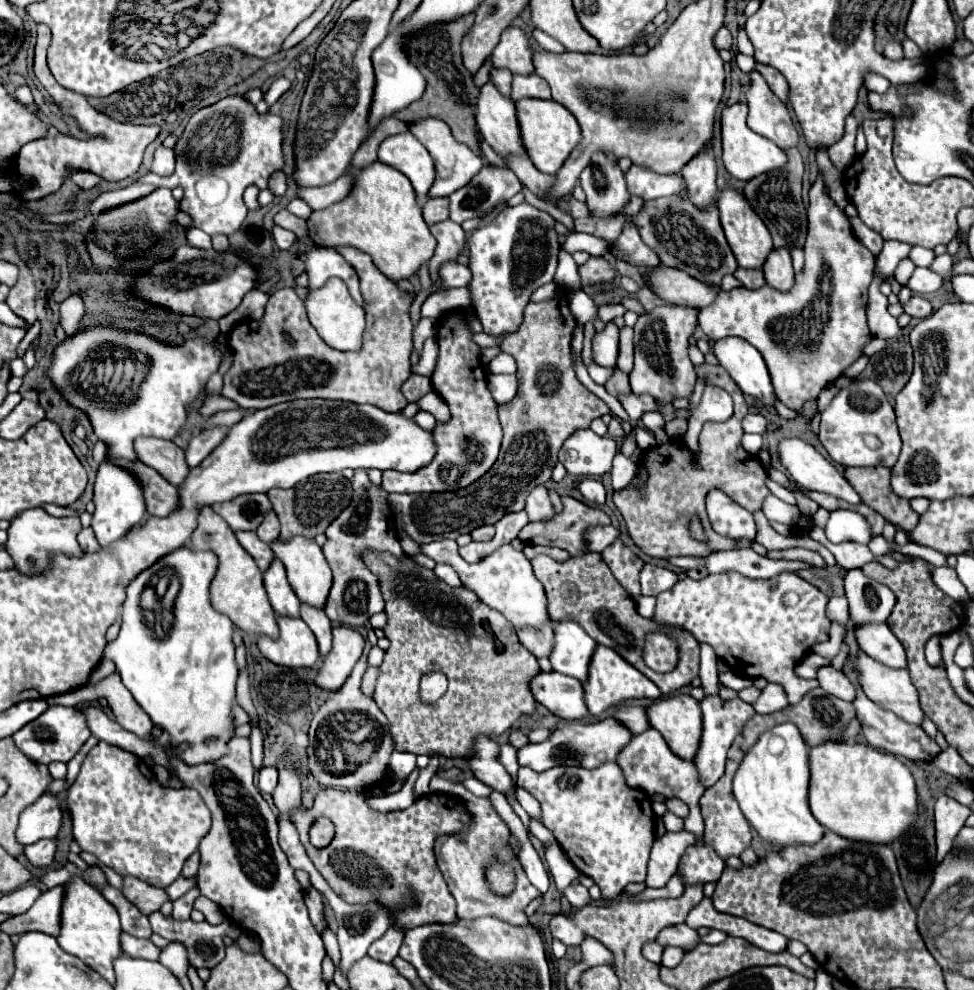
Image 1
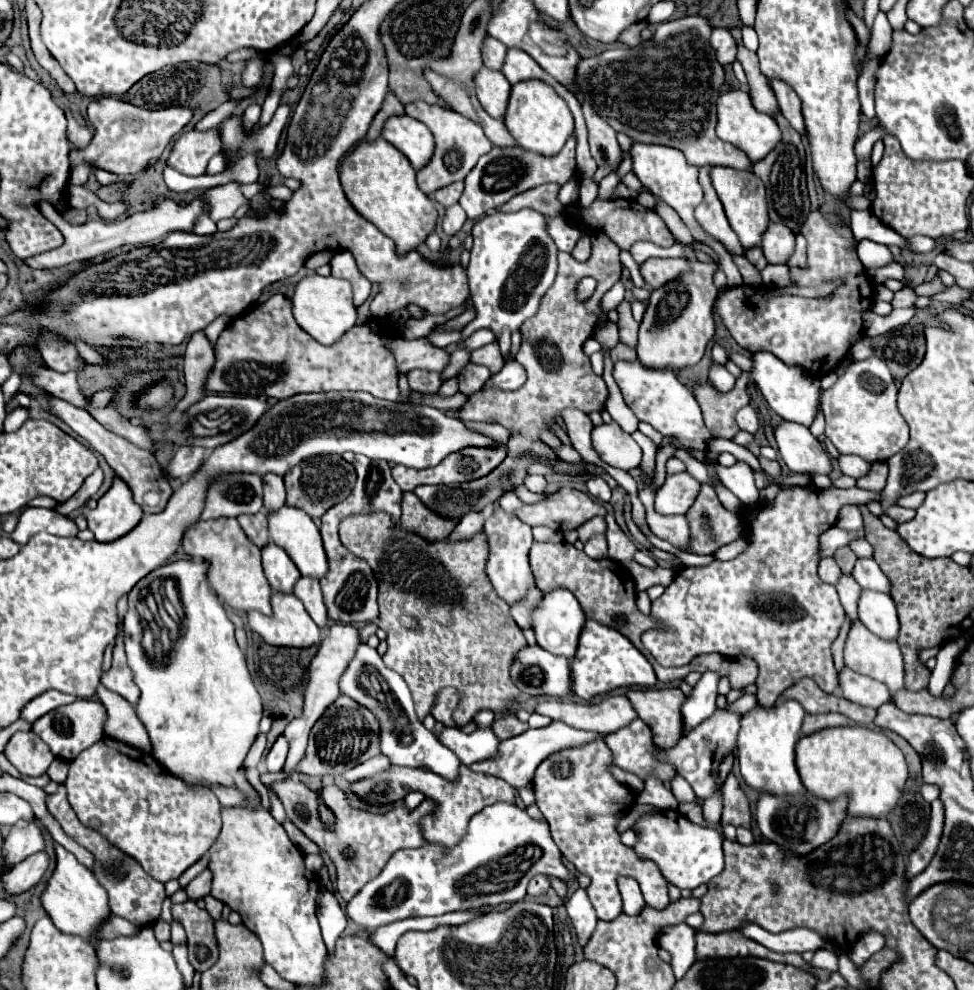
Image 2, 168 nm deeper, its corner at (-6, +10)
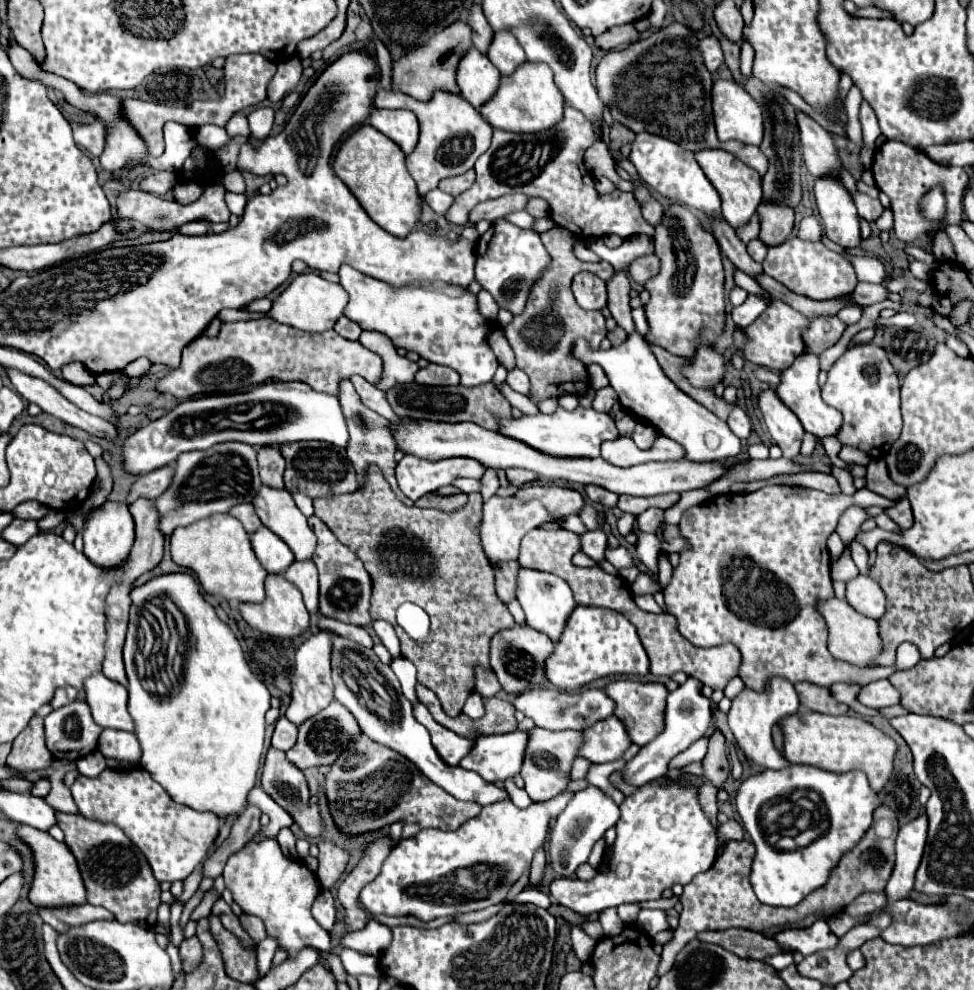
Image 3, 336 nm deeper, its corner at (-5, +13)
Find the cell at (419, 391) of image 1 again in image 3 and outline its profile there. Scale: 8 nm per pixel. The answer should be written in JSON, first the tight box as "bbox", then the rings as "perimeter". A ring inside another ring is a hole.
{"bbox":[415,365,459,385],"perimeter":[[[427,365],[425,369],[419,369],[415,375],[415,381],[421,385],[457,385],[459,383],[459,373],[441,367],[441,365]]]}

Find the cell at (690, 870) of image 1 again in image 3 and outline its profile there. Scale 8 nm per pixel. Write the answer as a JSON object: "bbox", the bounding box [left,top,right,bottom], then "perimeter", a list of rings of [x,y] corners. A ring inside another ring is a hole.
{"bbox":[551,769,717,917],"perimeter":[[[667,769],[665,777],[669,779],[667,785],[661,783],[649,783],[639,787],[635,793],[627,795],[619,809],[621,819],[617,823],[617,839],[613,843],[613,853],[607,873],[597,873],[591,881],[581,881],[573,877],[555,879],[551,883],[551,895],[557,899],[559,905],[571,909],[573,913],[581,917],[589,917],[591,913],[601,913],[609,907],[619,907],[621,903],[637,903],[637,901],[651,901],[659,899],[663,889],[673,887],[675,883],[687,885],[695,875],[711,869],[717,857],[717,837],[713,831],[711,819],[703,813],[699,805],[699,787],[681,781],[679,769]]]}

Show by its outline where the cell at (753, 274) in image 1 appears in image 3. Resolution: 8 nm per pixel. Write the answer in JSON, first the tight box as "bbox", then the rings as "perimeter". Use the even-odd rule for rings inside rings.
{"bbox":[747,239,767,263],"perimeter":[[[753,239],[753,241],[747,243],[747,251],[753,257],[753,261],[761,263],[765,259],[765,255],[767,255],[767,245],[761,239]]]}

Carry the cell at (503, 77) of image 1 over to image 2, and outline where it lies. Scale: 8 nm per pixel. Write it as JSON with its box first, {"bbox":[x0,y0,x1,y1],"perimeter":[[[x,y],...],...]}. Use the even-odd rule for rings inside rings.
{"bbox":[482,36,508,70],"perimeter":[[[488,36],[484,42],[484,48],[482,48],[484,66],[488,66],[490,70],[502,70],[504,60],[506,60],[506,52],[508,52],[508,48],[502,46],[502,42]]]}

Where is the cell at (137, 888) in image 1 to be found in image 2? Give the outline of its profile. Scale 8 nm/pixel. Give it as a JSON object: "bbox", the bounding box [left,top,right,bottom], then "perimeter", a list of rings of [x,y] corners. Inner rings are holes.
{"bbox":[46,786,166,926],"perimeter":[[[60,786],[60,790],[58,790],[56,794],[48,796],[46,804],[48,804],[48,812],[60,822],[60,826],[64,828],[64,832],[96,856],[98,866],[94,866],[94,876],[96,876],[98,882],[108,890],[112,914],[122,916],[122,918],[130,920],[130,922],[136,924],[136,926],[154,924],[156,918],[158,918],[158,914],[160,914],[160,910],[162,910],[162,902],[166,900],[164,884],[158,882],[158,880],[154,880],[152,876],[148,876],[136,860],[132,860],[130,856],[126,856],[126,854],[122,854],[120,850],[116,850],[114,846],[110,846],[98,832],[86,828],[86,826],[76,818],[74,810],[68,806],[66,788],[64,788],[64,786]]]}

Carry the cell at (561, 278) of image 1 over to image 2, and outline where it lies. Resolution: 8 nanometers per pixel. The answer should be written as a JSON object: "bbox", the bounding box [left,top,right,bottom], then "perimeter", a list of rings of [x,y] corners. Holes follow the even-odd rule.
{"bbox":[548,216,580,252],"perimeter":[[[558,216],[558,218],[548,218],[548,226],[550,226],[550,236],[554,238],[558,250],[562,252],[572,252],[578,238],[580,238],[580,232],[576,226],[572,226],[568,222],[566,216]]]}

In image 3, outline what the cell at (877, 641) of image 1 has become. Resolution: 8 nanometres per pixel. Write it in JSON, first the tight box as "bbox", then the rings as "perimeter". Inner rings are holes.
{"bbox":[847,575,885,619],"perimeter":[[[857,575],[847,583],[847,601],[855,611],[873,619],[879,619],[885,611],[885,593],[869,575]]]}

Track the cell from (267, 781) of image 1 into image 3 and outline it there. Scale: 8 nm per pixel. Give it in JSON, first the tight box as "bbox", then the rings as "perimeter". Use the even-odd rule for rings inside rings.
{"bbox":[271,717,297,751],"perimeter":[[[279,717],[275,723],[271,745],[281,751],[289,751],[289,747],[293,747],[295,741],[297,741],[297,727],[287,717]]]}

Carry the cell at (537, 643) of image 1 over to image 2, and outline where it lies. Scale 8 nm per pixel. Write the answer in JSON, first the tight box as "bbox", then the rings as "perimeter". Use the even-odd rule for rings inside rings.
{"bbox":[510,588,542,630],"perimeter":[[[534,588],[522,602],[510,606],[510,614],[522,630],[532,630],[532,612],[540,606],[540,602],[542,602],[542,590]]]}

